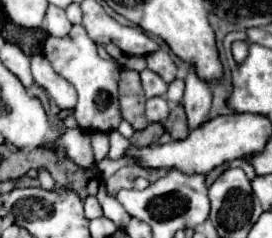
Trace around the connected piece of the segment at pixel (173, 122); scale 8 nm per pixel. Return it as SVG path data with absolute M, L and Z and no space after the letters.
M176 105L170 111L170 117L164 123L166 131L172 135L172 139L186 139L188 137L188 123L186 123L186 113L182 105Z

